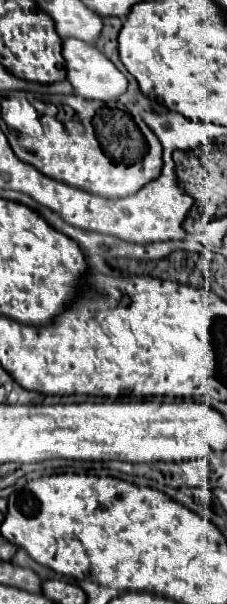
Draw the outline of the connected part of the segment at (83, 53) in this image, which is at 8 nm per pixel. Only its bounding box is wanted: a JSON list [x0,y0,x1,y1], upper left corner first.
[63,37,127,101]

